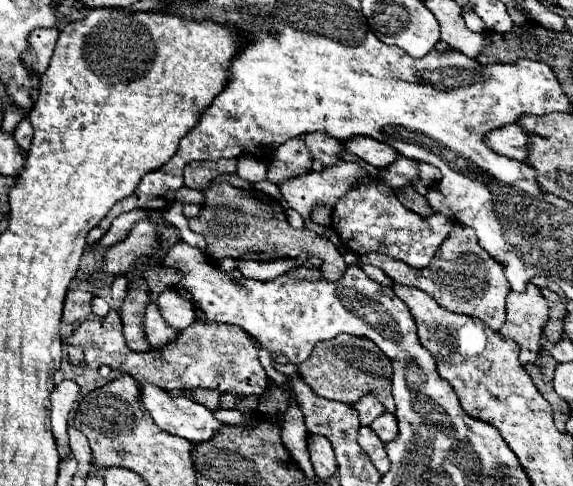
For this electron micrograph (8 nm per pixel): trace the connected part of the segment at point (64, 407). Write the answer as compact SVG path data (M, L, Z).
M72 380L60 382L52 392L52 430L54 430L60 458L66 458L70 454L68 434L66 434L66 418L68 418L72 404L78 398L78 394L80 394L80 386Z

